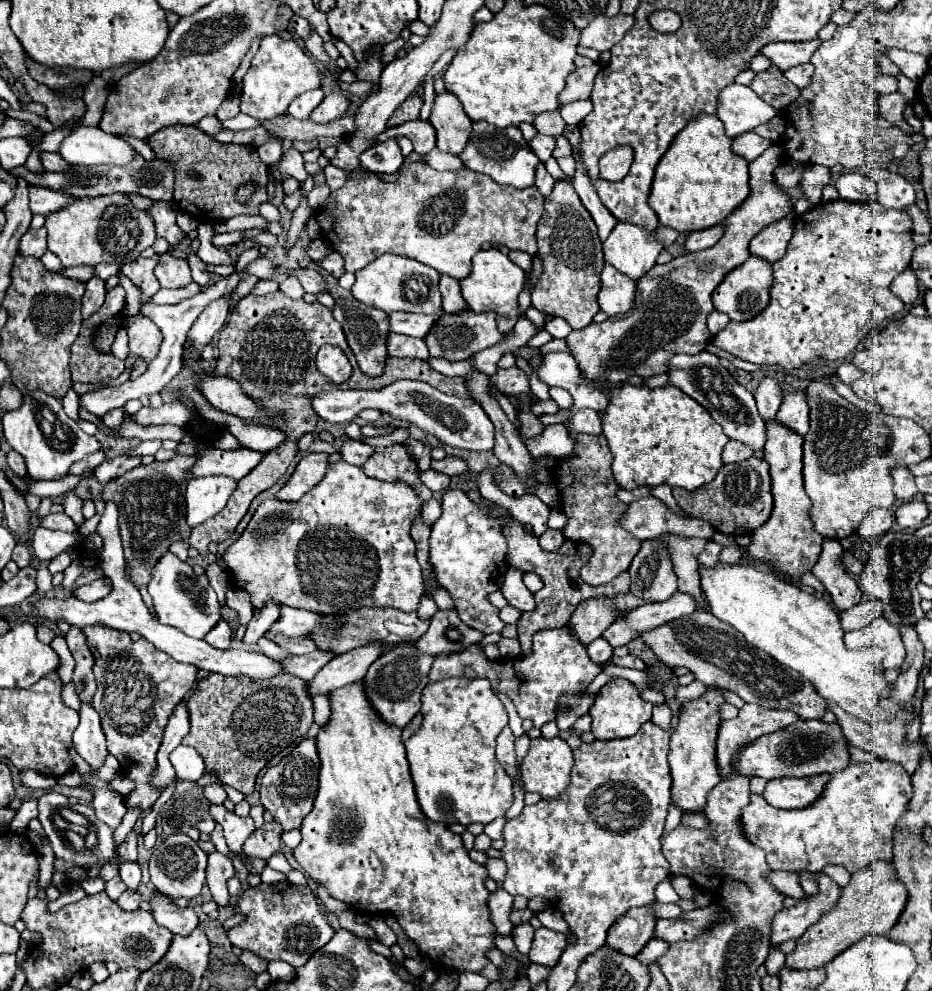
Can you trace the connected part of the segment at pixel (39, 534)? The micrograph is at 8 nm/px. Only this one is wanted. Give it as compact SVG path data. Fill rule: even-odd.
M39 527L31 539L31 551L39 561L51 561L61 551L77 545L79 539L81 539L79 533L57 533Z

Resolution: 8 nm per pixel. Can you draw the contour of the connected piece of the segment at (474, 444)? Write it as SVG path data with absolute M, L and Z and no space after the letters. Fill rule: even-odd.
M397 379L391 385L385 385L381 389L349 389L349 391L325 391L319 393L313 399L313 409L317 415L331 423L349 423L353 421L363 409L377 409L381 413L391 415L397 421L405 421L409 425L419 427L423 433L437 437L441 443L469 449L469 451L489 451L495 443L495 427L491 425L491 419L487 413L483 413L483 407L475 403L473 399L459 399L453 395L445 395L433 385L427 385L423 381L411 381L411 379ZM399 383L415 383L417 391L413 393L399 393Z

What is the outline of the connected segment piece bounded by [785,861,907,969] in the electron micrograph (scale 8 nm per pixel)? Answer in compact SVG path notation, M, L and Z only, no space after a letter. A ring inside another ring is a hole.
M877 861L851 875L851 881L841 887L841 895L833 909L829 909L817 923L813 923L799 939L793 953L785 955L785 967L813 969L831 961L835 955L851 947L863 935L887 935L899 919L905 903L907 889L901 881L893 881L895 869L883 861Z

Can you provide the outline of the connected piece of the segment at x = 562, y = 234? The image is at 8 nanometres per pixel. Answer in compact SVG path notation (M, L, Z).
M555 183L551 197L545 199L545 213L537 225L537 245L539 255L543 255L545 271L531 293L533 307L541 313L565 319L573 329L587 327L599 311L597 293L601 287L603 243L599 241L597 225L589 217L571 183Z

